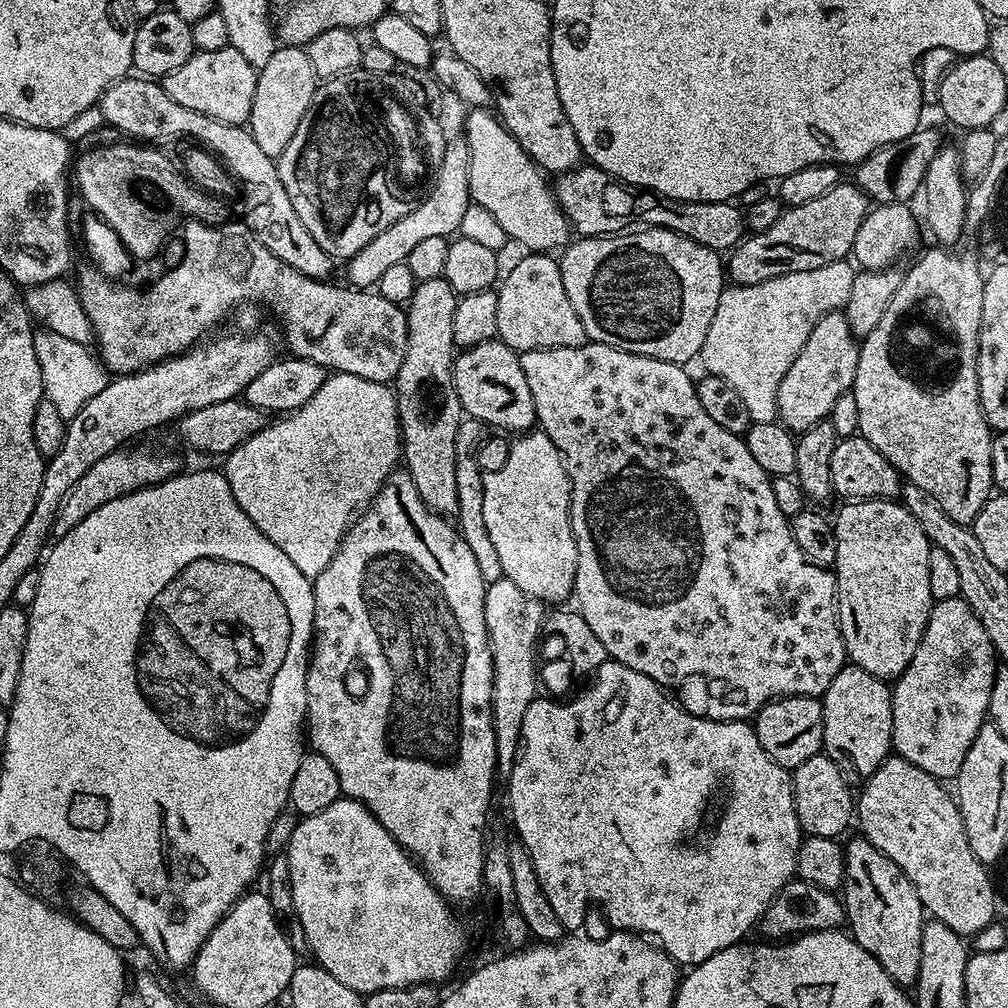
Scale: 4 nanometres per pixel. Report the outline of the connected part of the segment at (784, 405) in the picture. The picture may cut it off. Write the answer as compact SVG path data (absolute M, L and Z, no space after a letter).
M843 311L827 312L810 330L806 346L802 346L800 356L794 358L782 386L778 386L776 411L779 423L789 432L799 434L812 428L818 422L829 419L834 410L834 402L843 392L849 391L858 370L860 344L850 330L850 322Z

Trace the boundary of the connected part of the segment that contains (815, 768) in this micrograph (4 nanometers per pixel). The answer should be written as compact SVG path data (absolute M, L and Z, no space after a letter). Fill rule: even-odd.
M823 754L806 758L798 767L791 769L794 810L804 836L840 838L854 820L854 792L851 792L848 777L834 766L834 762Z

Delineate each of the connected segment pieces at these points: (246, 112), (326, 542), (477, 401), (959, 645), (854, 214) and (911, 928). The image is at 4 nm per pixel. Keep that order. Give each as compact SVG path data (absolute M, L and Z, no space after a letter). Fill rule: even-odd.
M227 46L218 50L210 50L209 52L193 51L192 56L182 66L178 66L178 70L174 70L170 74L166 74L162 78L162 83L166 94L170 94L170 98L174 98L174 102L178 102L178 106L186 106L186 110L198 110L198 114L206 114L210 118L218 118L227 124L247 125L250 118L250 110L254 106L254 90L256 89L256 73L257 69L250 66L250 62L246 62L246 58L242 58L242 54L238 54L238 50L234 50L231 46Z
M332 372L324 379L322 386L314 394L314 398L310 398L310 402L306 402L295 412L281 415L273 420L276 420L273 424L272 421L265 423L264 428L258 430L258 434L254 434L246 443L240 444L234 451L229 452L223 461L225 464L222 465L222 471L224 477L230 482L230 490L238 502L238 506L242 506L242 510L248 515L250 522L254 522L254 526L258 526L258 530L262 530L262 534L266 534L266 538L270 538L270 542L274 542L274 546L278 546L278 550L282 550L282 554L286 554L286 558L290 558L290 562L294 562L294 566L298 566L298 570L302 570L302 574L314 578L318 574L322 574L322 570L326 568L330 558L334 556L338 546L344 541L344 533L348 531L348 527L371 504L372 499L379 494L380 487L388 481L388 475L397 471L398 465L401 463L402 441L400 418L396 414L396 397L388 384L375 384L366 378L358 378L354 374Z
M498 338L463 349L455 357L452 381L465 417L483 420L485 425L492 427L493 424L511 434L523 434L537 423L534 394L530 394L526 374L522 374L520 357Z
M963 598L935 601L922 642L918 650L914 650L914 658L910 658L910 666L906 666L906 670L891 685L892 746L895 755L918 766L918 770L926 770L926 774L938 781L948 782L955 778L962 766L962 758L966 758L978 730L988 720L990 694L997 671L998 657L978 614L970 610Z
M855 182L838 183L834 190L826 190L810 202L785 207L770 230L753 232L731 249L726 260L727 279L733 285L757 284L798 270L818 270L818 266L845 259L869 207L869 197Z
M857 838L844 848L842 903L847 927L858 946L878 961L895 984L915 985L926 913L910 878L869 840Z

